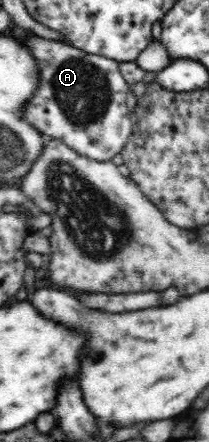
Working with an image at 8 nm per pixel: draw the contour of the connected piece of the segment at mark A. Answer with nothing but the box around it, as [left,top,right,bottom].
[19,33,132,162]

